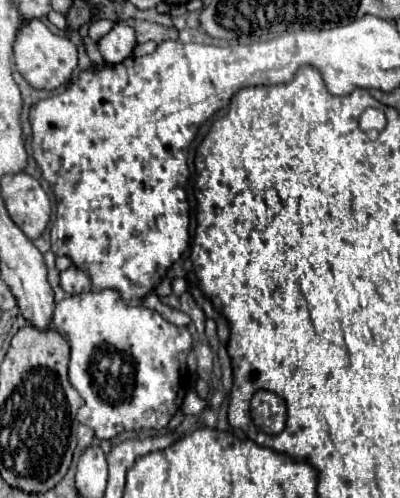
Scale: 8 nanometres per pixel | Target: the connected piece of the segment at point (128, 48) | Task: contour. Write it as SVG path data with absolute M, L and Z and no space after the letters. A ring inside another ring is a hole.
M116 22L114 28L98 42L98 48L108 64L118 64L130 58L134 46L136 46L136 30L122 22Z

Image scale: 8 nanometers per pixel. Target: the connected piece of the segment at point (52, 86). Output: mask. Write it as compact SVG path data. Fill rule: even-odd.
M38 18L22 20L20 30L14 42L14 62L18 72L26 78L26 82L36 90L56 90L68 84L72 70L78 66L76 46L66 36L58 36L50 32L50 28Z

